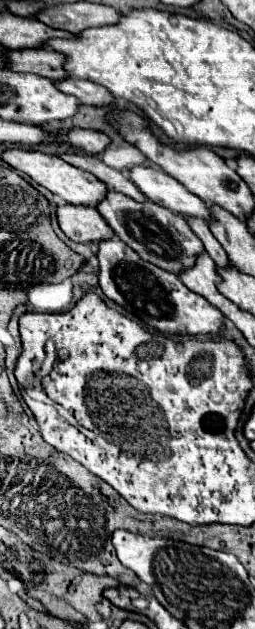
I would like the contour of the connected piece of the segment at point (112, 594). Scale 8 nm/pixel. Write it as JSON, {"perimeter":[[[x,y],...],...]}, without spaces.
{"perimeter":[[[112,587],[112,589],[106,589],[104,591],[104,597],[112,601],[112,605],[120,607],[120,609],[128,609],[132,611],[132,601],[140,597],[140,593],[132,587]]]}

